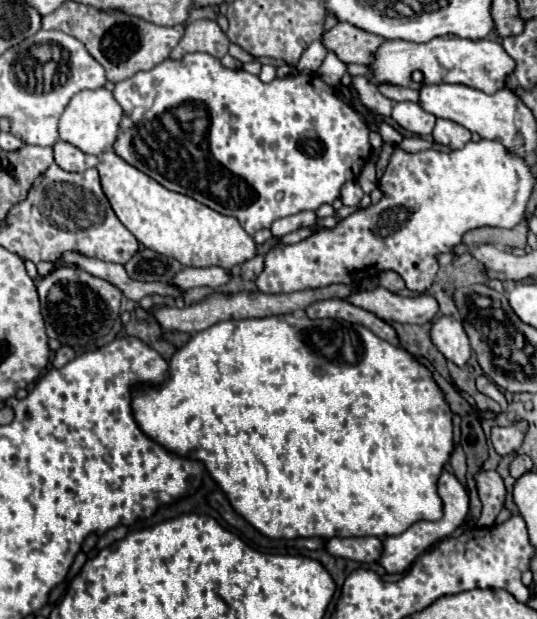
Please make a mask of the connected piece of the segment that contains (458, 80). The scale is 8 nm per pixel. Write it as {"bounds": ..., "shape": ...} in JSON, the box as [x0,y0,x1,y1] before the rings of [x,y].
{"bounds":[370,36,516,92],"shape":[[[438,36],[432,38],[426,44],[416,44],[416,42],[406,42],[406,40],[388,40],[376,50],[376,60],[370,66],[372,72],[372,82],[390,82],[406,88],[418,88],[410,80],[410,74],[414,70],[424,72],[424,78],[428,84],[440,84],[440,82],[450,82],[450,84],[468,84],[476,90],[482,92],[498,92],[506,86],[506,78],[514,72],[516,62],[506,54],[500,42],[484,38],[478,42],[460,38],[460,36]]]}

